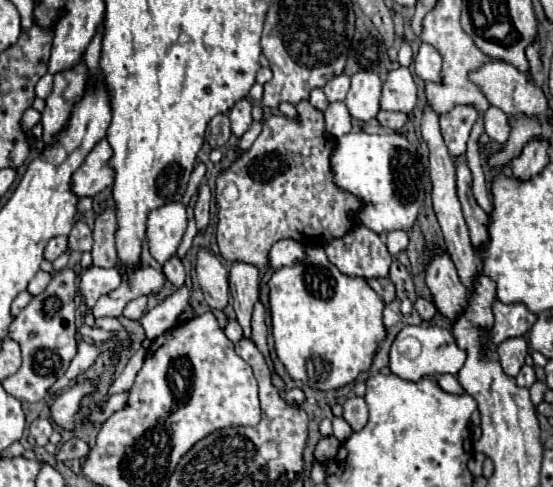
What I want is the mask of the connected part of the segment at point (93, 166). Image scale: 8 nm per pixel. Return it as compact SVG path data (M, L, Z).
M101 139L87 155L87 161L73 175L73 193L79 197L95 197L105 187L113 185L115 169L109 165L113 149L107 139Z

